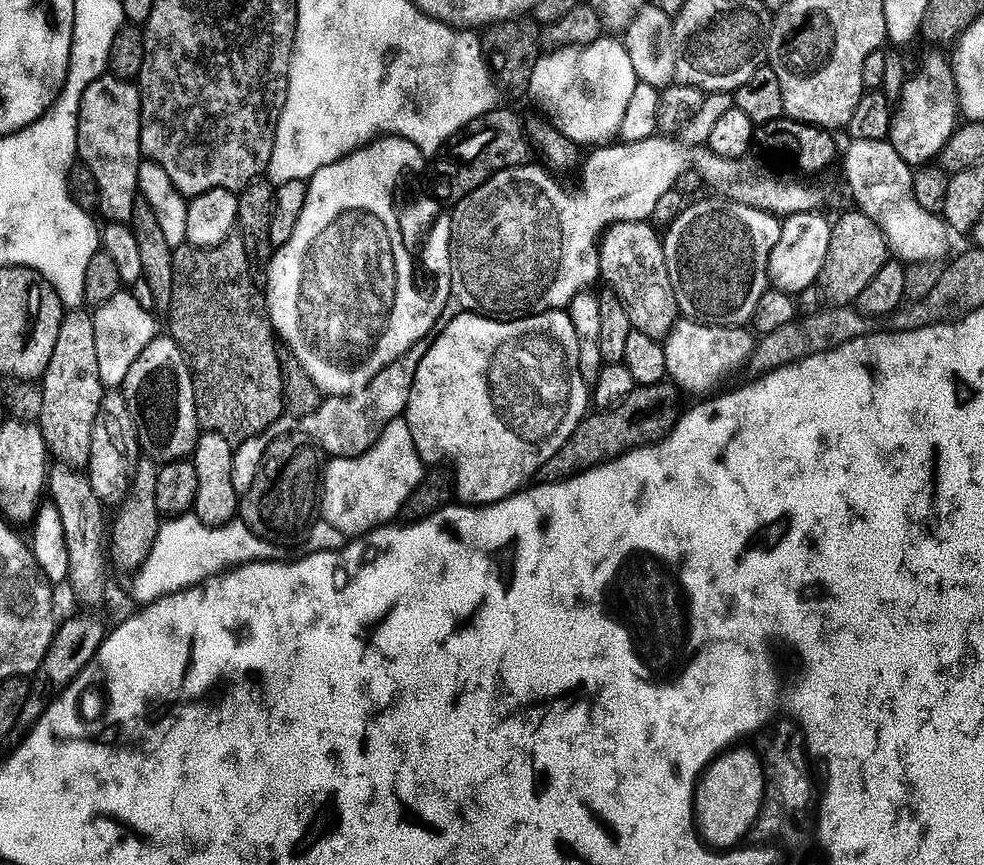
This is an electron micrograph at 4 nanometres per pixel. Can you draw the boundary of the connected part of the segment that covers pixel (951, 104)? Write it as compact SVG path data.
M932 56L916 77L909 79L891 117L890 141L903 162L913 170L931 165L958 129L958 97L956 74L947 59Z

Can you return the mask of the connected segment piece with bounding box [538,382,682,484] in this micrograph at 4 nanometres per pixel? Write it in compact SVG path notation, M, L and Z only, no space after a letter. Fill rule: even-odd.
M668 382L649 388L637 387L629 391L617 406L601 411L596 416L592 414L581 419L566 446L562 446L562 450L558 450L558 454L554 454L554 458L550 458L550 462L546 462L546 466L540 471L539 483L562 484L574 476L581 476L583 472L591 472L594 468L610 464L627 452L659 444L680 421L680 399L681 393Z

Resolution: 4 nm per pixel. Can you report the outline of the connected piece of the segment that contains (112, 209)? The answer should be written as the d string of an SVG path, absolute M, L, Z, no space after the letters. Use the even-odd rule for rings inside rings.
M108 79L95 80L86 94L82 94L76 154L79 163L88 167L88 172L100 191L100 212L105 216L105 221L128 226L132 224L136 200L138 204L140 196L142 153L139 150L139 134L135 125L139 94L131 83L115 84Z

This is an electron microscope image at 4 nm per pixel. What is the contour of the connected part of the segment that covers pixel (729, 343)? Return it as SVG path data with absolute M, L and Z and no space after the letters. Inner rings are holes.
M681 319L663 341L666 366L671 383L681 393L693 392L696 398L715 393L727 376L732 376L740 367L751 361L758 340L747 327L711 328L709 324L698 324Z

